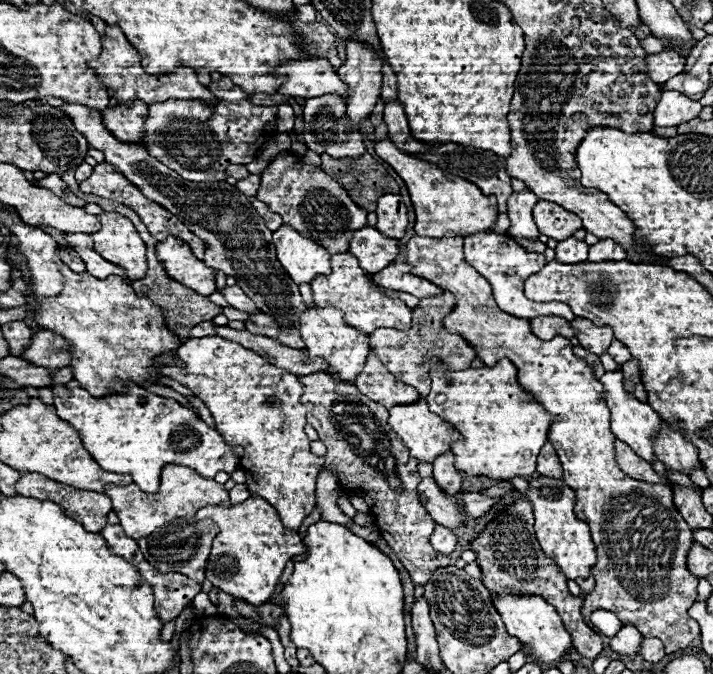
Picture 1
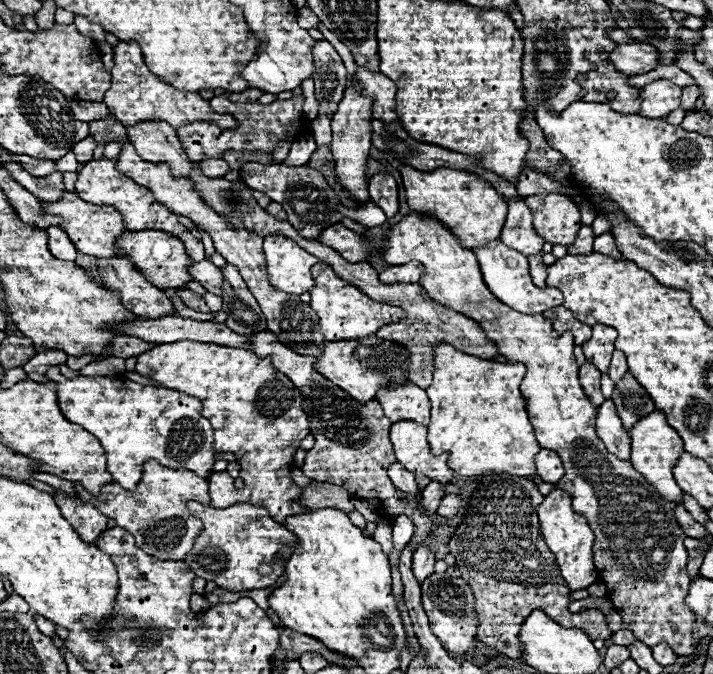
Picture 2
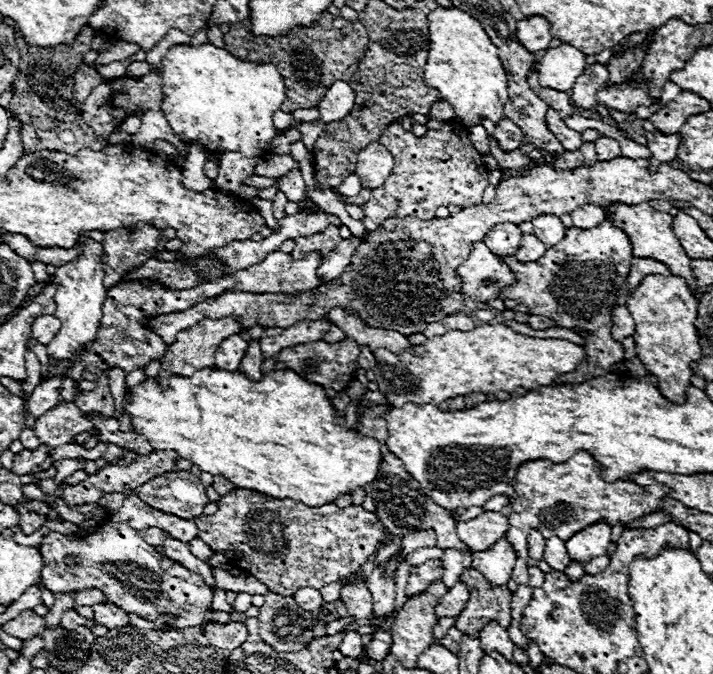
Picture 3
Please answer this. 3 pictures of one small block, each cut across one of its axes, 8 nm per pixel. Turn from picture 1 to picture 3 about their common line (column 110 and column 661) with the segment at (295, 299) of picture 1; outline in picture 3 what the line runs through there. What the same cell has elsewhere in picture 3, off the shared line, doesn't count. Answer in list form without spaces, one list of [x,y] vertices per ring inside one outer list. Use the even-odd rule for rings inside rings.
[[[644,120],[644,130],[646,130],[646,148],[652,152],[652,156],[648,158],[650,160],[650,172],[656,172],[656,168],[660,164],[668,164],[670,160],[676,158],[676,150],[678,150],[678,144],[680,144],[680,134],[662,134],[658,132],[652,122]]]

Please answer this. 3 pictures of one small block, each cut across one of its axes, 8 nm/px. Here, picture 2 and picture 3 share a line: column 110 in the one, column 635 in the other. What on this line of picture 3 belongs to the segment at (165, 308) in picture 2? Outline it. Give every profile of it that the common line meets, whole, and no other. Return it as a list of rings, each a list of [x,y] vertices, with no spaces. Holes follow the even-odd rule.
[[[634,258],[632,268],[628,272],[628,290],[626,292],[632,294],[634,288],[638,288],[638,284],[648,274],[664,274],[664,276],[668,276],[670,270],[664,264],[660,264],[658,260],[652,260],[652,258]]]

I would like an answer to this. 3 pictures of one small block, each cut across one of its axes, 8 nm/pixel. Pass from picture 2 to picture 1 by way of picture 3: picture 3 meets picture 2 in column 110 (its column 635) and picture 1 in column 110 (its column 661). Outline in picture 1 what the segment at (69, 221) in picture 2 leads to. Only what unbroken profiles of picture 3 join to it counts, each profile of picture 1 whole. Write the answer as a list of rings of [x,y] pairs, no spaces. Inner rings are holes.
[[[118,212],[98,214],[102,228],[92,236],[94,250],[112,264],[126,268],[130,280],[140,280],[146,274],[146,244],[134,224]]]

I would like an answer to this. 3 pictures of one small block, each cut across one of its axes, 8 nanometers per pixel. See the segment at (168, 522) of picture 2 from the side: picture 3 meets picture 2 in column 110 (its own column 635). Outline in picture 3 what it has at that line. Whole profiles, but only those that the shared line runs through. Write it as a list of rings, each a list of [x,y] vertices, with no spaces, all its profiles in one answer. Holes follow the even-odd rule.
[[[578,452],[560,464],[532,460],[518,468],[514,490],[520,498],[512,504],[514,512],[508,516],[510,530],[506,538],[520,558],[526,558],[526,534],[530,528],[542,528],[544,538],[560,536],[560,540],[570,540],[570,536],[596,522],[628,526],[632,520],[656,512],[662,498],[668,498],[668,488],[664,488],[664,484],[652,484],[648,488],[620,480],[608,484],[600,478],[600,472],[600,464],[588,452]]]

